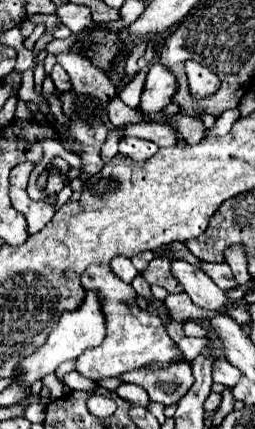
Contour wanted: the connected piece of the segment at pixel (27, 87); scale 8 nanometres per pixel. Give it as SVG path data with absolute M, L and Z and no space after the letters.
M32 68L22 73L22 83L20 88L20 95L18 95L18 97L24 101L31 100L36 103L43 103L46 100L41 95L35 95L34 70Z

